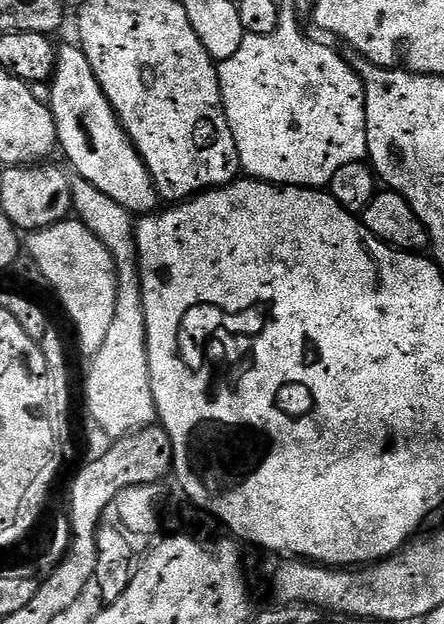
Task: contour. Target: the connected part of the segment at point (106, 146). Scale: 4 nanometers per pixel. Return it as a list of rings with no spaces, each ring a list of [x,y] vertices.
[[[79,43],[57,47],[56,64],[47,88],[46,103],[54,118],[56,142],[59,151],[64,151],[65,158],[72,163],[75,175],[102,190],[106,198],[114,198],[118,206],[130,213],[151,214],[157,211],[159,204],[156,203],[161,203],[162,197],[156,190],[156,184],[132,145],[132,139],[120,125],[120,119],[116,117],[102,86],[98,86],[90,58],[86,58]]]

